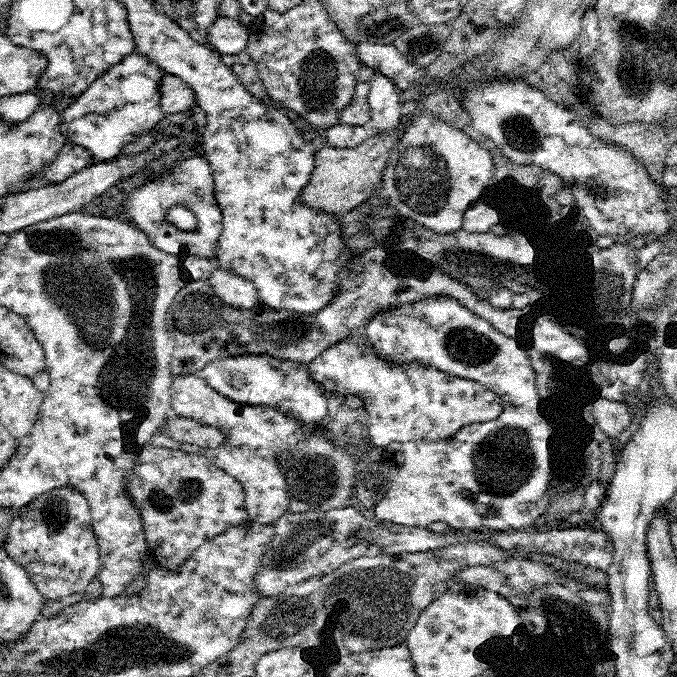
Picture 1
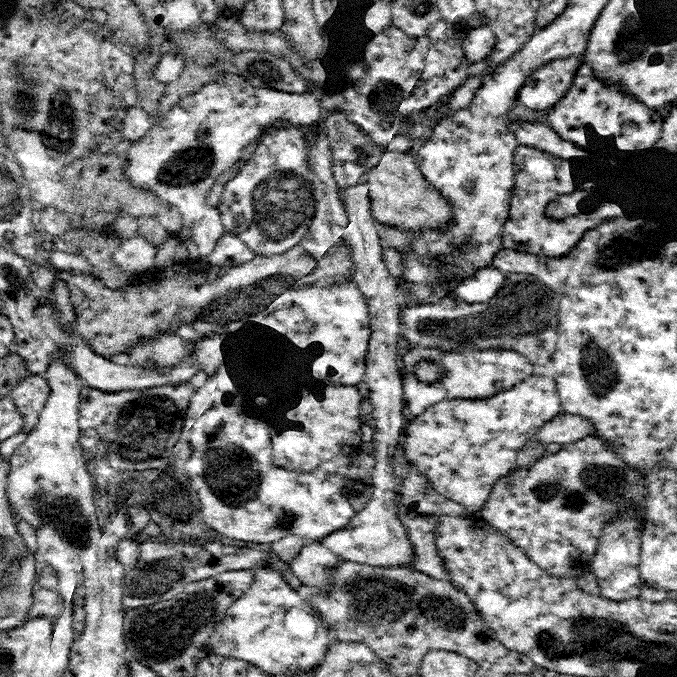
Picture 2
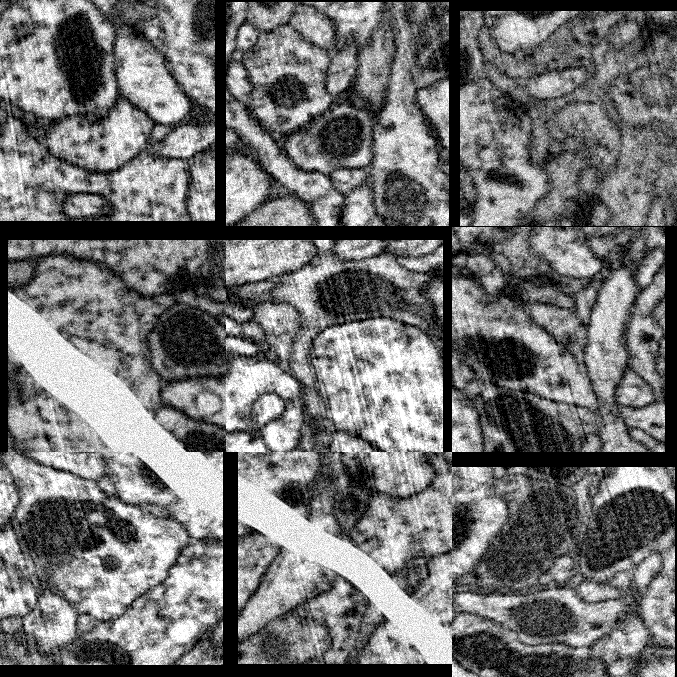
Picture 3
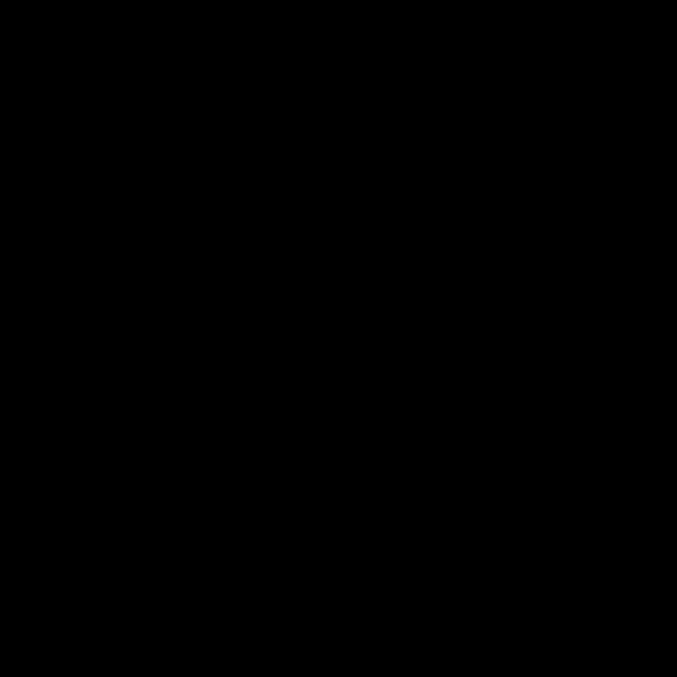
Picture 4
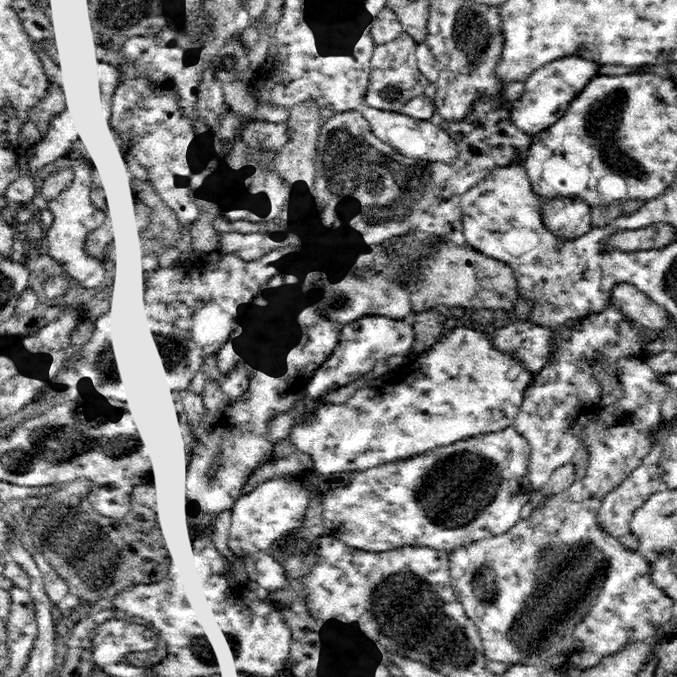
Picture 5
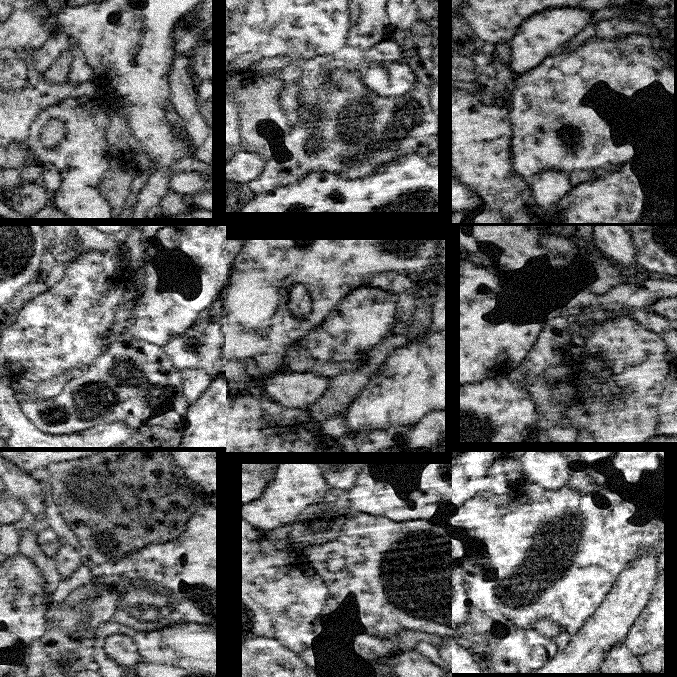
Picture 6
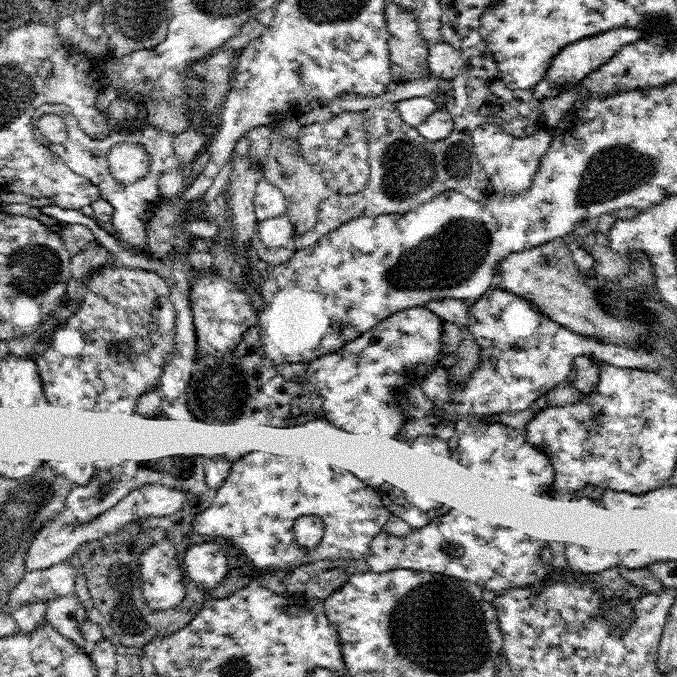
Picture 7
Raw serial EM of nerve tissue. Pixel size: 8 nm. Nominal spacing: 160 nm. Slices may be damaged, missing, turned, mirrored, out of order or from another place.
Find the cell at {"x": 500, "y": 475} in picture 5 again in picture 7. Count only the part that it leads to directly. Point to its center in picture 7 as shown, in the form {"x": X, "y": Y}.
{"x": 493, "y": 538}

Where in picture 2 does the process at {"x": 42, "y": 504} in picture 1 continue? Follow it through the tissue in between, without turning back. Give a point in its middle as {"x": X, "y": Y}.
{"x": 675, "y": 551}

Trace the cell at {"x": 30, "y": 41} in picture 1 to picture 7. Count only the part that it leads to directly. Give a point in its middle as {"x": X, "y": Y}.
{"x": 627, "y": 151}

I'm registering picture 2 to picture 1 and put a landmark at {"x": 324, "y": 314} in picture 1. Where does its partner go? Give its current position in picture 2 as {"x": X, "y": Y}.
{"x": 402, "y": 314}

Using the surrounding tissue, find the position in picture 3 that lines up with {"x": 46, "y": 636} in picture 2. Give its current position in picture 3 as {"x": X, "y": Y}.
{"x": 635, "y": 644}

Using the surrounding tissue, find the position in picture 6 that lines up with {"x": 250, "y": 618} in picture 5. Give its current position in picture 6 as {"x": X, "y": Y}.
{"x": 274, "y": 588}

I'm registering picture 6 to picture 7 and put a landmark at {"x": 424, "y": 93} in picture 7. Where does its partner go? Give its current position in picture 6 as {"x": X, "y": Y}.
{"x": 380, "y": 43}

